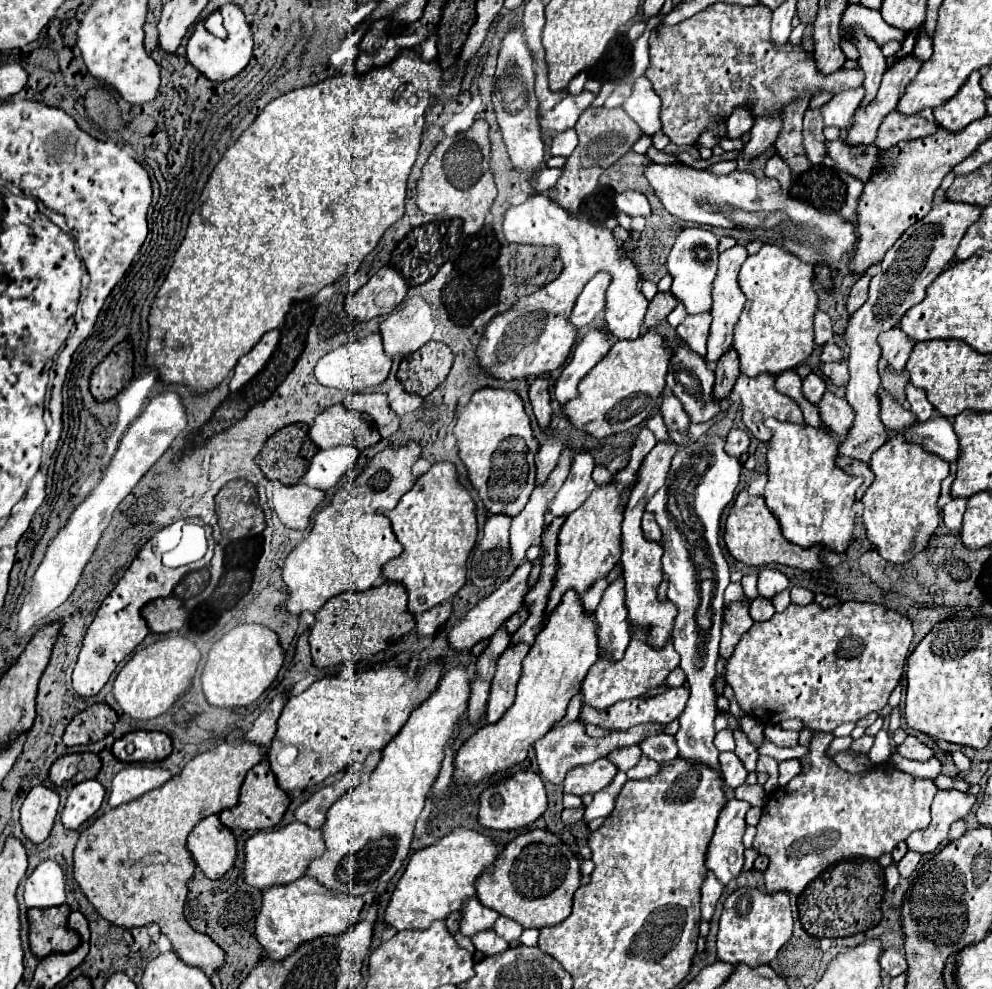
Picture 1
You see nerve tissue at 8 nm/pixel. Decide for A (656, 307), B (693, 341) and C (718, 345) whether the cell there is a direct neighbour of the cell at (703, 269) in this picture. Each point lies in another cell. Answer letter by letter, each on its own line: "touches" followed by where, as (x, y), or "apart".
A: touches (675, 296)
B: touches (699, 314)
C: touches (714, 282)

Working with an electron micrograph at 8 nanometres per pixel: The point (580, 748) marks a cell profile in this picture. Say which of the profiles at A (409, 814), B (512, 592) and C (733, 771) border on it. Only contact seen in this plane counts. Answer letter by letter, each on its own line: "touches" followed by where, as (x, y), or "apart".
A: apart
B: apart
C: apart

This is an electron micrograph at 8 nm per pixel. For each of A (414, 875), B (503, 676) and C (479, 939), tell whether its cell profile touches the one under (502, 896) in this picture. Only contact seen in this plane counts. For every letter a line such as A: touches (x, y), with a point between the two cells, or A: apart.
A: touches (483, 870)
B: apart
C: apart

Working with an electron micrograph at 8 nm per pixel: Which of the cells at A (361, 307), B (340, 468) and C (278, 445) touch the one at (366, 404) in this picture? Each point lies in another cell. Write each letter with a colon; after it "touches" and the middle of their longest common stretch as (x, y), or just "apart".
A: apart
B: apart
C: apart

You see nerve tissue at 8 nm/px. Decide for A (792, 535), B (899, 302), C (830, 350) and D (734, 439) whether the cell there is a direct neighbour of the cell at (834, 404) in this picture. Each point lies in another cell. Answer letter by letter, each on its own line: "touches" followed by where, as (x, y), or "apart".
A: touches (832, 433)
B: touches (852, 416)
C: apart
D: apart

